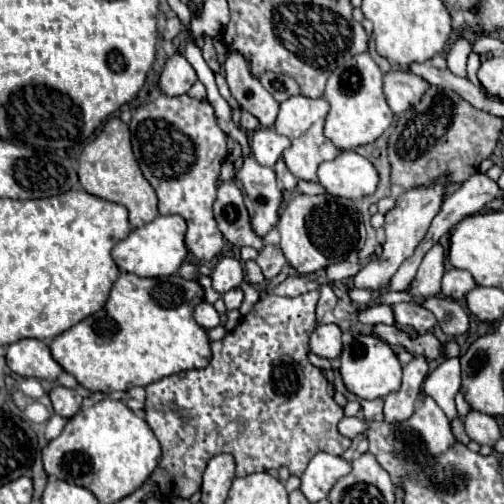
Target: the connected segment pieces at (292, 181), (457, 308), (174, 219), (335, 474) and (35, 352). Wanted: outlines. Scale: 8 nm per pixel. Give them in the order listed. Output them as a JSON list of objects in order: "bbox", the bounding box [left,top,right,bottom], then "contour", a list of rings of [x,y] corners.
[{"bbox":[274,159,298,193],"contour":[[[282,159],[274,165],[274,171],[276,171],[276,175],[278,175],[278,181],[280,181],[282,189],[284,189],[284,191],[288,191],[288,193],[296,193],[298,179],[296,179],[288,169],[286,169],[286,163],[284,163]]]},{"bbox":[420,297,468,337],"contour":[[[428,297],[420,305],[430,309],[436,315],[438,325],[450,337],[456,337],[468,331],[468,313],[458,301],[450,301],[444,297]]]},{"bbox":[112,215,188,277],"contour":[[[166,215],[156,217],[152,223],[134,229],[126,239],[118,241],[112,249],[112,257],[120,271],[134,273],[138,277],[168,277],[178,271],[178,267],[184,263],[188,249],[184,243],[186,235],[186,219],[180,215]]]},{"bbox":[300,453,352,503],"contour":[[[318,453],[312,457],[312,461],[308,463],[308,469],[300,477],[302,479],[300,489],[310,503],[322,501],[328,497],[334,483],[340,477],[348,475],[350,469],[352,469],[350,463],[342,457],[336,457],[330,453]]]},{"bbox":[6,339,62,381],"contour":[[[22,339],[8,347],[6,353],[8,367],[22,377],[36,377],[46,381],[56,381],[62,367],[50,355],[50,349],[40,339]]]}]

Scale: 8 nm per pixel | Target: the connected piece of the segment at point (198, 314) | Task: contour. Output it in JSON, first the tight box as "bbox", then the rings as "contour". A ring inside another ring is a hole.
{"bbox":[194,301,220,329],"contour":[[[202,301],[202,303],[196,307],[194,317],[196,317],[196,321],[198,321],[204,329],[214,329],[214,327],[220,325],[220,315],[218,315],[218,311],[214,309],[214,305],[210,305],[210,303],[206,303],[206,301]]]}

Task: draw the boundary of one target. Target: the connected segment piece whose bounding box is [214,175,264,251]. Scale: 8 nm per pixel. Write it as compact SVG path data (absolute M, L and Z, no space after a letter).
M232 175L222 177L218 187L218 197L214 201L214 217L222 231L222 235L236 247L250 245L254 249L262 249L264 241L256 237L250 229L250 217L244 205L242 191L236 187Z

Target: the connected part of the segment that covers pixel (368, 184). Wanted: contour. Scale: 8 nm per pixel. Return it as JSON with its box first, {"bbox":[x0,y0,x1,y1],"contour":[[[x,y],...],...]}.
{"bbox":[318,151,378,199],"contour":[[[342,151],[334,161],[326,161],[318,167],[318,183],[334,197],[364,199],[378,187],[376,167],[356,151]]]}

